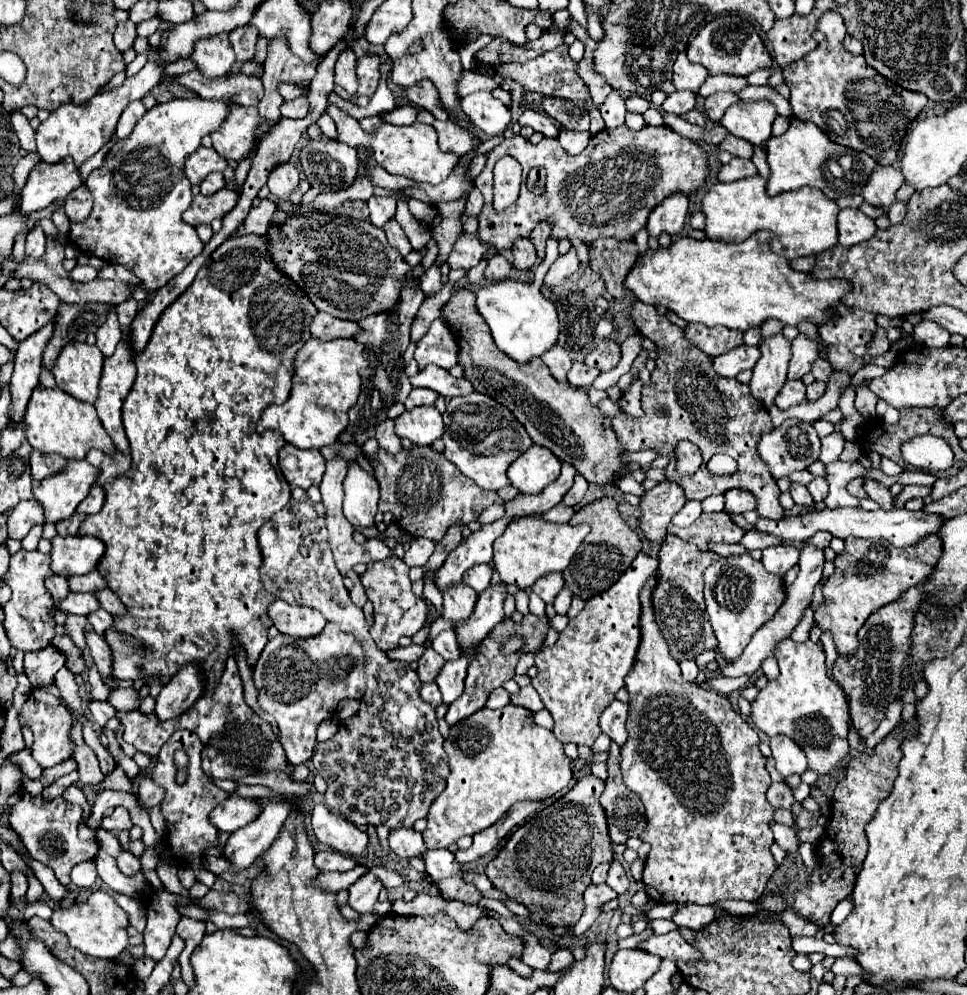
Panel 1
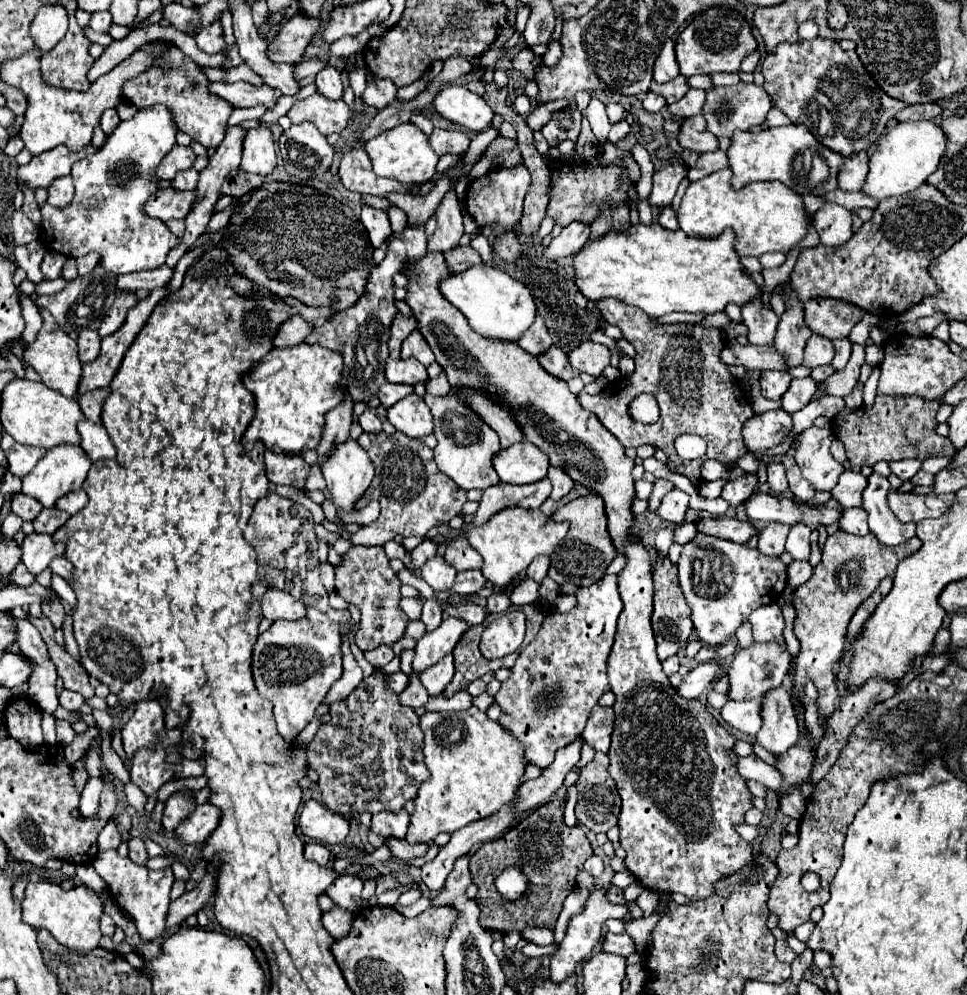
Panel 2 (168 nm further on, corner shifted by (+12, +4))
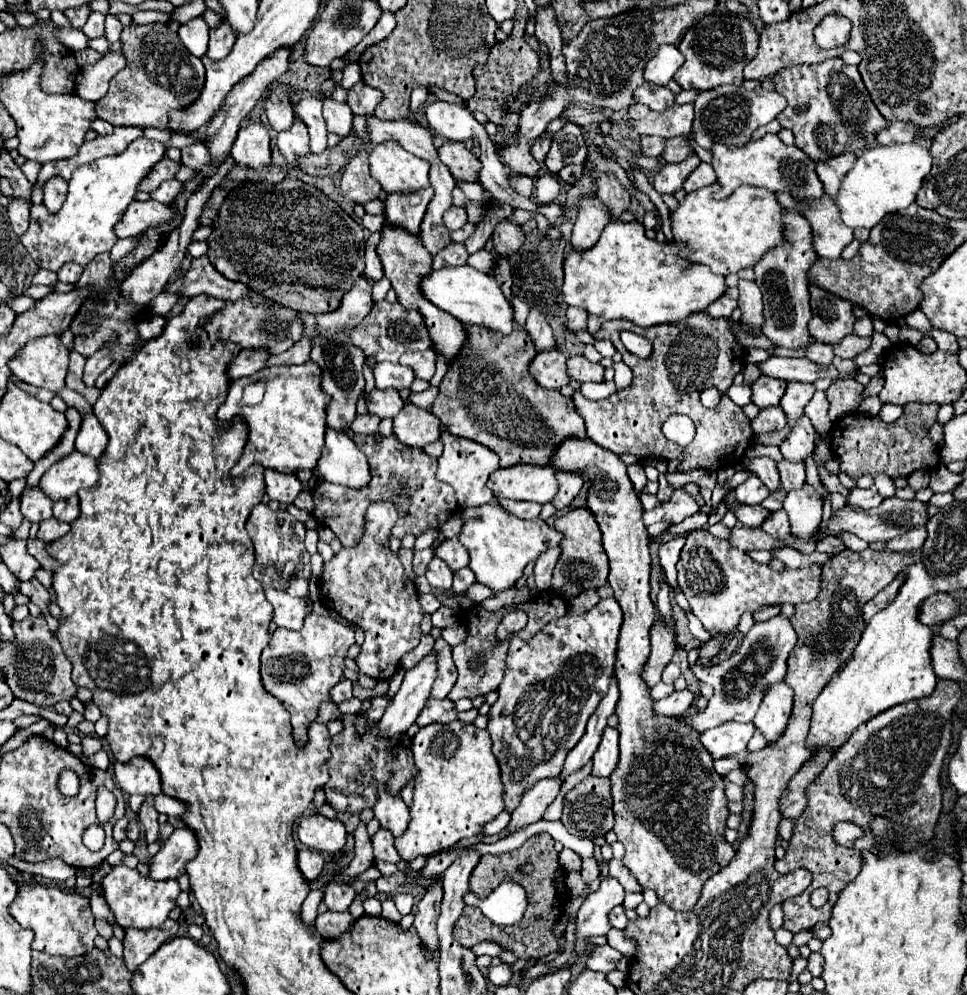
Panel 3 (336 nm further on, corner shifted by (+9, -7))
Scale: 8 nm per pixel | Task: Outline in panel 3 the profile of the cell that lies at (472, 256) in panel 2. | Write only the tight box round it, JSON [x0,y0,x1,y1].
[431,242,467,268]

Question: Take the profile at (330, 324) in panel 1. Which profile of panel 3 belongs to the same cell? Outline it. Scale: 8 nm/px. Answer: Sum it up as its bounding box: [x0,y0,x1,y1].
[227,350,269,380]

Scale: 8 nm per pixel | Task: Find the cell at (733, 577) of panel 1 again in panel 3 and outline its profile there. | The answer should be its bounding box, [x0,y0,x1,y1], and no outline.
[677,528,821,636]

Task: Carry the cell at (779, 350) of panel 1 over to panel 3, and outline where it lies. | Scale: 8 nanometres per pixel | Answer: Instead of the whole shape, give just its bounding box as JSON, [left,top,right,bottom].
[739,280,763,332]

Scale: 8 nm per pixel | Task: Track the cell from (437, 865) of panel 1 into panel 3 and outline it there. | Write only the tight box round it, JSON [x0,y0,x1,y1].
[371,828,399,862]

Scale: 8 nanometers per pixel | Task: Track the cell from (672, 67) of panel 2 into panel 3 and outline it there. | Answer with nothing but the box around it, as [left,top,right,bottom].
[643,46,685,86]

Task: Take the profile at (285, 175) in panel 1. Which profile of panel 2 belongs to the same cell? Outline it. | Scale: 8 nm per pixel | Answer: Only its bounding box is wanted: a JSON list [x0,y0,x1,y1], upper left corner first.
[240,125,276,177]

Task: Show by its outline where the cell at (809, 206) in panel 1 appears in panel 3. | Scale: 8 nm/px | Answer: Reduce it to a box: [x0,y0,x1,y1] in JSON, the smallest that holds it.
[671,186,783,274]

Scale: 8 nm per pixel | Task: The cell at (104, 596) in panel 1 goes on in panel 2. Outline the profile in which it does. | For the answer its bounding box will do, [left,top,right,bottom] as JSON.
[50,557,72,583]

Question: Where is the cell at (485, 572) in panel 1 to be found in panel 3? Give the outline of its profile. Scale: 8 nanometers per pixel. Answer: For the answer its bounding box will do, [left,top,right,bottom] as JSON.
[435,536,469,570]

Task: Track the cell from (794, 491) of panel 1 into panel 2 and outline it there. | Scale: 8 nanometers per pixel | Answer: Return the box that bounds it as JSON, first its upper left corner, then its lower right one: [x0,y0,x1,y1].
[768,463,788,495]

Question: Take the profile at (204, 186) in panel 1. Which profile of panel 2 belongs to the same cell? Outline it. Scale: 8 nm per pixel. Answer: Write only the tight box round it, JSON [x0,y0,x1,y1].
[172,169,200,191]

